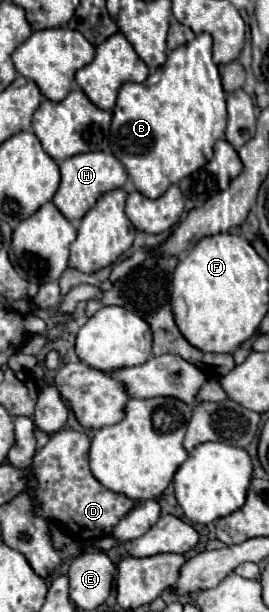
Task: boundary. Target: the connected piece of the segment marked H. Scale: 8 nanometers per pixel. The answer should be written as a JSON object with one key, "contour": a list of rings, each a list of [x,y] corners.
{"contour":[[[104,151],[84,152],[64,160],[60,164],[60,174],[62,180],[52,202],[68,220],[80,220],[96,204],[98,194],[122,188],[128,178],[126,168],[120,164],[120,160],[116,160],[112,154],[106,154]]]}

